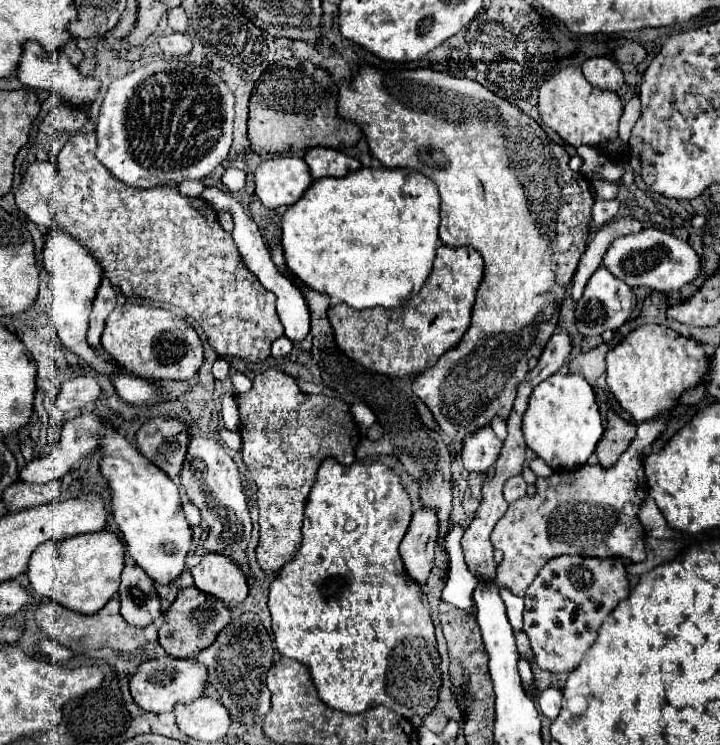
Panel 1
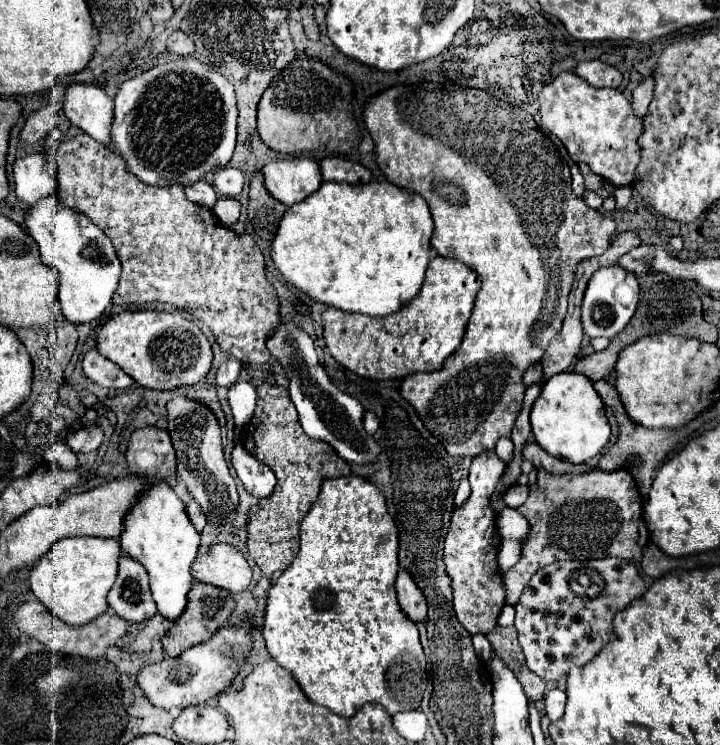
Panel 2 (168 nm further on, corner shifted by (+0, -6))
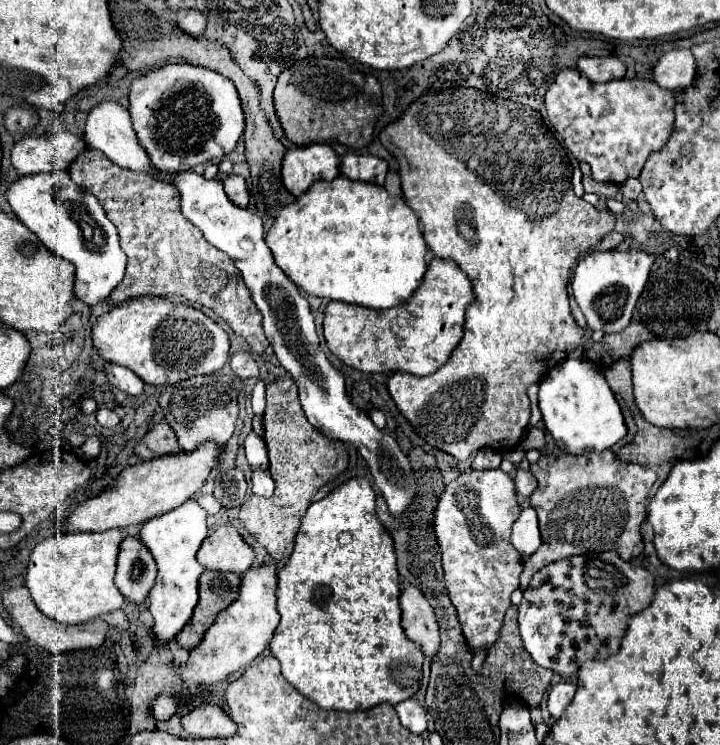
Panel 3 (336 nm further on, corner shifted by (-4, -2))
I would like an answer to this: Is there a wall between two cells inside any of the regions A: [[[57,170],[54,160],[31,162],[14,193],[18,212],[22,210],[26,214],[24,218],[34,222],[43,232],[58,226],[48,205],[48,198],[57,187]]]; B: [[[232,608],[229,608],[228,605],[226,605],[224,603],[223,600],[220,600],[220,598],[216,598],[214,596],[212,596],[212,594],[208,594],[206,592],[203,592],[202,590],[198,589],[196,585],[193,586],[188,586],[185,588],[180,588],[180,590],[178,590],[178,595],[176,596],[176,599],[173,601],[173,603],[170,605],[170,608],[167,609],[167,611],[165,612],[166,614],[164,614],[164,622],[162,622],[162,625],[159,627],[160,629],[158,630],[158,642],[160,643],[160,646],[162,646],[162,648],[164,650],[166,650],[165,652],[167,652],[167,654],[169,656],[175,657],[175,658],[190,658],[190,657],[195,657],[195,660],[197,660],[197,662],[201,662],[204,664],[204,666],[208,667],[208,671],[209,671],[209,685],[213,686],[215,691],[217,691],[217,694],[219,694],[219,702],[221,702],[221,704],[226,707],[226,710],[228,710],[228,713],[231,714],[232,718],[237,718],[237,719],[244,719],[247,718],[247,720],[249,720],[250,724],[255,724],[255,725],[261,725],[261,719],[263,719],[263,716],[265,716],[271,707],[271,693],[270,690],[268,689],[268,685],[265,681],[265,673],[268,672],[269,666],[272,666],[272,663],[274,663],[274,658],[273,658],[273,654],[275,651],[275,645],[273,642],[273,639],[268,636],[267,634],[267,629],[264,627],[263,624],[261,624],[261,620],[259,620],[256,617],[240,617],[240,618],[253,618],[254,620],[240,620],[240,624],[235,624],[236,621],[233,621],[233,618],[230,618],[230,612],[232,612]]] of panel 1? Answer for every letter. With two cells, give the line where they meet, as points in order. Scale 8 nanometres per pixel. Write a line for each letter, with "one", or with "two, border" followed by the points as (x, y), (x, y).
A: one
B: two, border (233, 621), (229, 622), (195, 657)

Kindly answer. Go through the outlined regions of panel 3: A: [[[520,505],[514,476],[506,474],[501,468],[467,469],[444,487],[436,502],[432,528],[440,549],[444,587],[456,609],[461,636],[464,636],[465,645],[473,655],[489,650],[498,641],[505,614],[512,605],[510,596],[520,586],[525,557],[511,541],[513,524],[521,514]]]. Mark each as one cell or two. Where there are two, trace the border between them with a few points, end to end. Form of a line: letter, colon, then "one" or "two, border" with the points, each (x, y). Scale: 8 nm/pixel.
A: one

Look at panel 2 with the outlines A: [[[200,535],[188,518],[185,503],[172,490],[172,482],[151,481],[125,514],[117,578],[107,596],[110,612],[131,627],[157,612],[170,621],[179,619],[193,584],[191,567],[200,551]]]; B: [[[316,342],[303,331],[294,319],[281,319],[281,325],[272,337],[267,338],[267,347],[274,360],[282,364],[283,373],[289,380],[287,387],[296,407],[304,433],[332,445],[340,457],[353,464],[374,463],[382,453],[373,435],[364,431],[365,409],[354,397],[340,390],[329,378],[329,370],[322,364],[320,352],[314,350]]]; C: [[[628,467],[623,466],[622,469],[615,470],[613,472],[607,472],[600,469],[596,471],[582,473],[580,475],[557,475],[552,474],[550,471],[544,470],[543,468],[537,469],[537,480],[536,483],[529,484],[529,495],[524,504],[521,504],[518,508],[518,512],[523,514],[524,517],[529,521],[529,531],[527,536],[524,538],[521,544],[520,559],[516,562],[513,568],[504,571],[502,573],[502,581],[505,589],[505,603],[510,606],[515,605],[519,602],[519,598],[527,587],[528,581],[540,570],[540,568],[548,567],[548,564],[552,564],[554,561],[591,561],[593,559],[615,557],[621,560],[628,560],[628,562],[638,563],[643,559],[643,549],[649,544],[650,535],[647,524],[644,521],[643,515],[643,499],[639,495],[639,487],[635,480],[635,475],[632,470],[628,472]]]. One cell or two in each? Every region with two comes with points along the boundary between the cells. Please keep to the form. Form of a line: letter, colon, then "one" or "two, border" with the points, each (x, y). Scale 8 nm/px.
A: two, border (122, 552), (133, 557), (148, 574), (148, 585), (157, 611)
B: one
C: one

